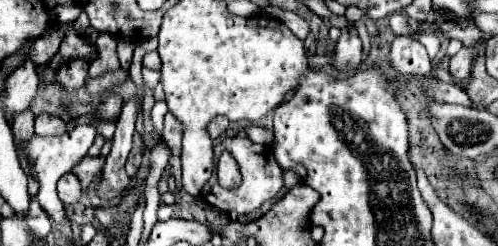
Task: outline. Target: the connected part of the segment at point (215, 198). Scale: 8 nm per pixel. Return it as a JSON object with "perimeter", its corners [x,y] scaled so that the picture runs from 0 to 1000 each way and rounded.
{"perimeter":[[[452,557],[444,573],[444,598],[432,606],[432,646],[444,630],[444,614],[460,614],[468,642],[476,654],[480,679],[484,679],[484,711],[488,711],[488,744],[484,760],[474,768],[448,768],[440,744],[436,744],[436,711],[428,695],[416,760],[412,760],[412,817],[452,866],[460,858],[472,858],[484,874],[500,874],[508,866],[516,841],[524,841],[524,825],[532,825],[536,809],[552,801],[556,776],[568,760],[568,736],[564,736],[564,679],[556,671],[552,638],[548,638],[548,606],[516,606],[512,581],[504,581],[504,565],[496,557]]]}

